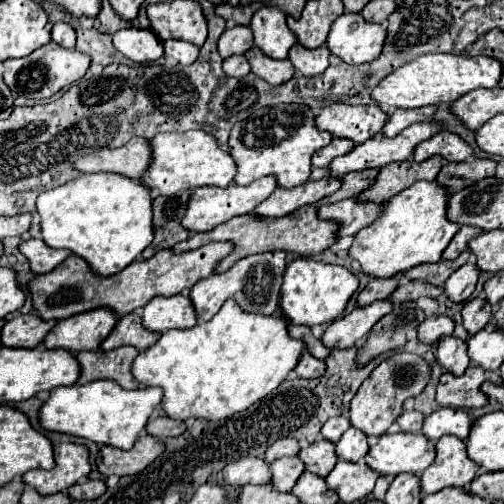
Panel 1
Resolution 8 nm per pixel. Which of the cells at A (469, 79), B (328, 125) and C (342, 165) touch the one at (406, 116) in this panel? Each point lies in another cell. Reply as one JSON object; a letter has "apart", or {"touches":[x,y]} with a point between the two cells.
{"A":{"touches":[416,108]},"B":{"touches":[384,124]},"C":{"touches":[405,128]}}

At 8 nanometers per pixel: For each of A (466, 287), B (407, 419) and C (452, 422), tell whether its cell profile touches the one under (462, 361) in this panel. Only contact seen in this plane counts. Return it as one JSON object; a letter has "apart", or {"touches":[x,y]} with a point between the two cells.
{"A":"apart","B":"apart","C":"apart"}

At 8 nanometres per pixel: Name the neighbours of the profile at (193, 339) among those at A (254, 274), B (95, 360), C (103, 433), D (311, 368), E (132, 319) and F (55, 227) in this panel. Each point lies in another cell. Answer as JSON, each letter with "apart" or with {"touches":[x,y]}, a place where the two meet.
{"A":{"touches":[238,307]},"B":{"touches":[131,371]},"C":{"touches":[155,387]},"D":{"touches":[298,359]},"E":{"touches":[151,345]},"F":"apart"}

